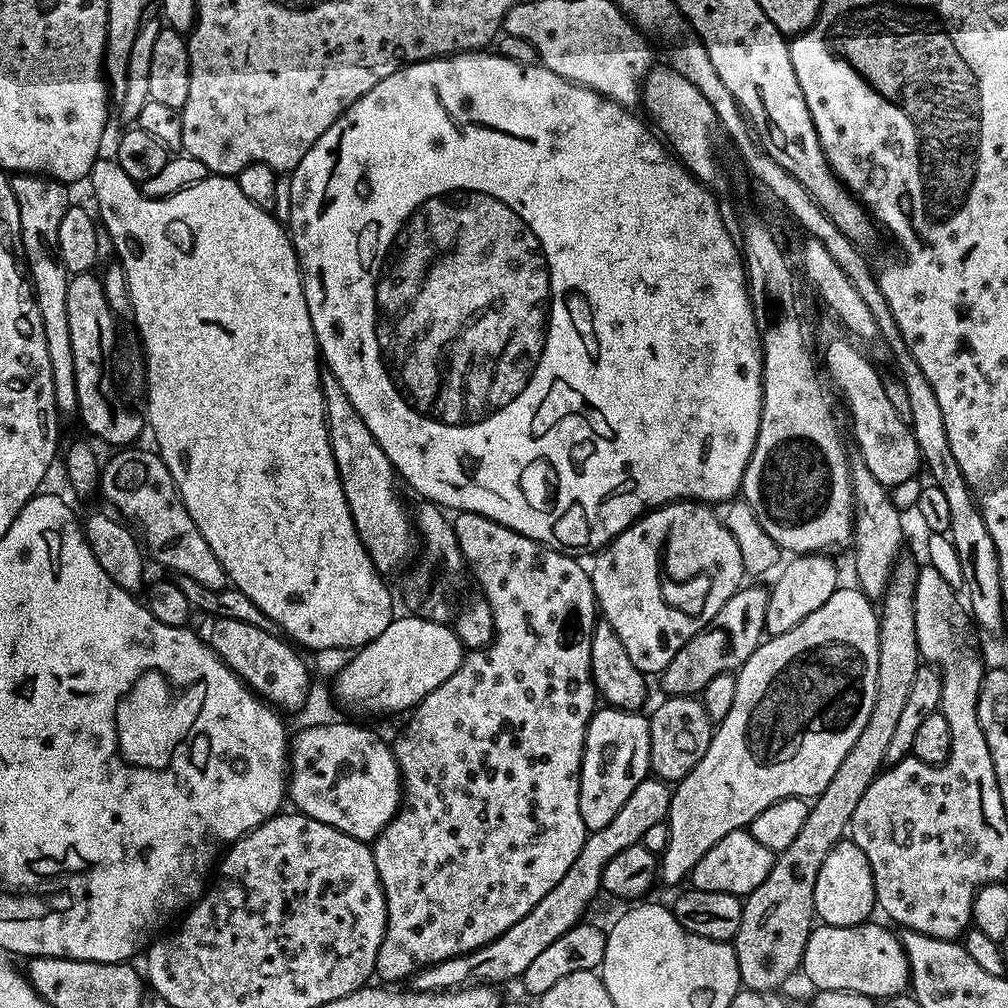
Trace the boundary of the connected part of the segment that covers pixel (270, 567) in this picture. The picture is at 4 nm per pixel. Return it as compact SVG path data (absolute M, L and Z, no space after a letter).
M97 159L96 165L92 167L90 183L92 192L96 195L96 208L100 211L99 223L106 235L113 239L115 259L124 268L133 306L131 319L136 322L136 328L140 331L139 343L146 361L146 424L150 432L152 428L156 435L155 451L166 470L170 470L182 502L190 518L194 518L194 526L198 526L202 538L206 538L210 550L214 550L229 581L272 619L289 641L295 642L301 649L312 648L311 650L356 650L369 644L371 640L378 638L378 634L382 634L382 630L386 630L386 626L390 626L394 618L392 596L384 585L385 577L376 571L370 554L360 541L334 462L324 413L324 391L320 385L322 357L320 349L316 347L314 326L310 322L304 297L300 261L292 248L291 235L271 211L260 208L250 198L246 198L235 179L209 174L202 182L169 196L146 196L138 187L137 181L131 180L126 170L116 164L115 159L104 159Z

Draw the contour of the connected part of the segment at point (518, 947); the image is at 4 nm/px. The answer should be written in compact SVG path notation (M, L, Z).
M649 778L638 782L638 786L634 786L634 794L626 798L622 810L614 814L614 819L606 822L606 826L585 835L582 850L578 858L574 858L574 866L566 870L566 878L562 878L562 882L558 882L558 886L554 886L554 890L550 890L550 894L546 894L546 898L542 898L542 902L538 902L538 906L534 906L534 910L530 910L530 914L522 918L522 922L514 922L510 930L478 950L420 969L411 977L411 987L418 992L446 992L474 984L500 986L503 980L523 977L526 966L530 966L530 962L534 962L534 958L538 958L538 954L542 954L542 950L546 950L550 942L562 938L566 930L581 923L583 916L580 915L595 898L596 892L601 891L602 870L606 868L606 862L610 862L614 854L626 850L626 846L641 843L650 826L658 826L667 821L672 794L673 789L665 781Z

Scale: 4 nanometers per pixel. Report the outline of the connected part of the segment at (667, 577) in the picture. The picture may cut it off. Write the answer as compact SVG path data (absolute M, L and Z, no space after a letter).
M676 500L672 504L664 504L661 508L654 508L650 512L645 512L630 527L622 530L622 534L618 534L611 542L605 544L595 553L596 561L590 564L590 575L599 615L602 617L603 623L610 625L614 634L618 634L619 641L626 648L626 654L630 656L630 662L634 662L634 666L638 666L638 670L642 673L659 674L663 672L666 666L670 666L670 658L674 658L674 654L678 654L678 650L682 650L682 646L686 646L686 642L690 642L690 638L694 638L694 634L707 628L712 623L714 614L718 614L718 610L722 610L722 606L726 606L729 598L740 591L745 583L746 573L742 562L742 550L738 548L734 534L730 532L718 512L716 516L716 512L715 507L701 504L699 500Z

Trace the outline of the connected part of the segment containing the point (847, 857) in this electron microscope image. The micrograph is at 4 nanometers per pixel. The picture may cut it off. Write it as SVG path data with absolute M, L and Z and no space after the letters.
M845 838L835 844L818 870L818 882L814 882L814 906L820 924L830 926L854 926L865 923L877 907L874 878L866 854L858 850L851 839Z

